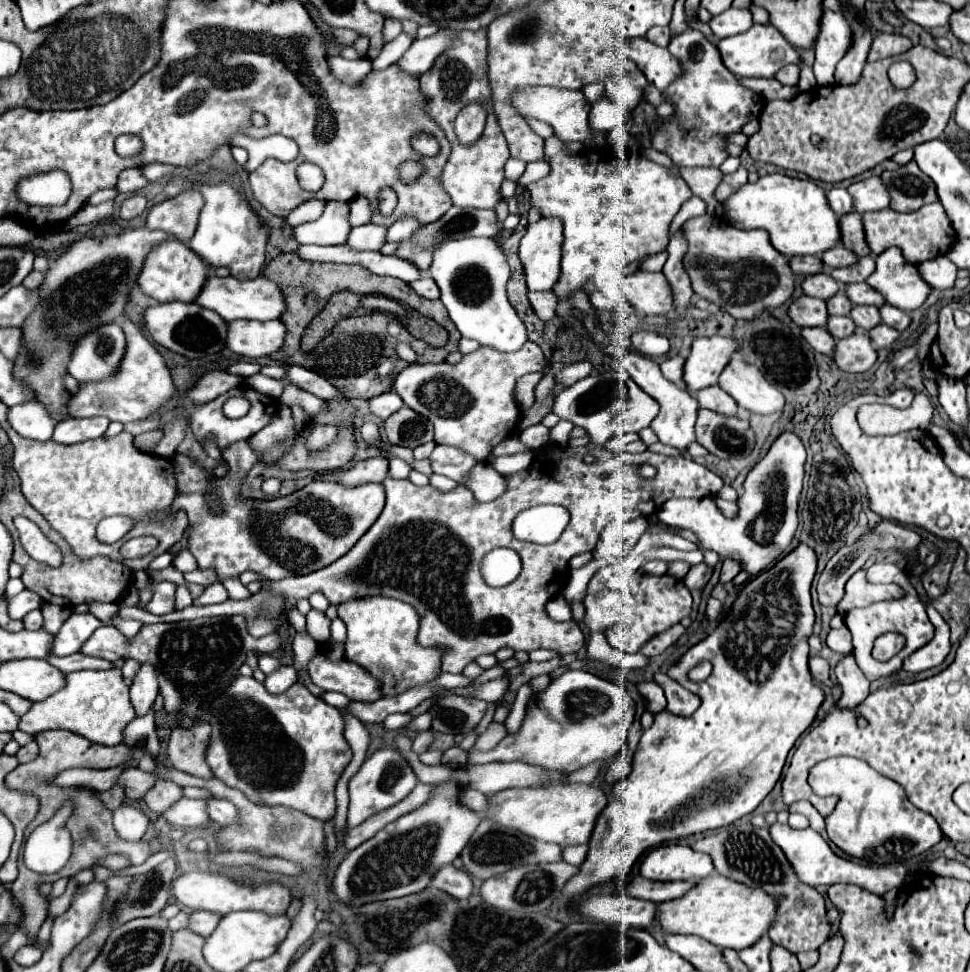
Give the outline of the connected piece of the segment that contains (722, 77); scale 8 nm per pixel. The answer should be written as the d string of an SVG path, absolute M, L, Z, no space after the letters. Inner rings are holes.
M688 28L684 34L672 38L668 50L684 64L684 80L672 84L664 94L676 104L676 120L668 120L664 126L652 130L652 146L658 152L668 154L674 164L718 168L728 158L728 152L724 150L728 142L724 136L740 132L750 118L758 118L762 100L758 94L738 84L736 76L724 68L718 48L708 42L702 32Z

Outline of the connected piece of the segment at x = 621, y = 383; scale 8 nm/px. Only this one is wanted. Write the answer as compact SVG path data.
M604 372L588 376L568 390L560 392L554 402L556 414L568 414L566 418L576 426L582 426L590 436L590 444L604 444L608 438L624 432L640 432L650 426L658 414L658 402L648 396L626 372Z

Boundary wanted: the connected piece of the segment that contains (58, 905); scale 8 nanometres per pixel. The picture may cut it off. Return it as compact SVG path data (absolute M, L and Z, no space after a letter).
M71 878L65 893L62 896L50 901L48 916L56 917L62 915L69 908L77 884L78 882L76 882L74 878Z

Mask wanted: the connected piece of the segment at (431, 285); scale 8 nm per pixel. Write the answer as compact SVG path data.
M430 276L412 282L410 288L414 288L416 294L420 294L420 296L424 296L424 298L428 298L428 300L438 300L438 298L440 298L440 288L436 286L436 282L434 282Z

